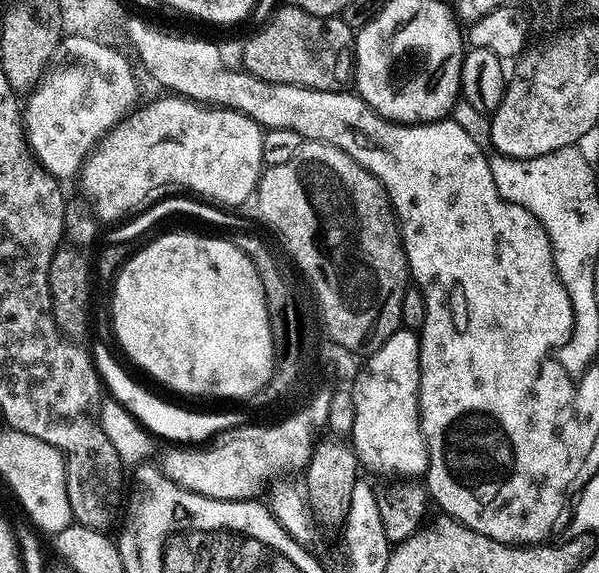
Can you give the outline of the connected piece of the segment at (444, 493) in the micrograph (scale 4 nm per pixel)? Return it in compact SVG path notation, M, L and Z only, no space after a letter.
M132 18L125 24L124 30L128 33L128 42L136 49L136 54L140 57L140 62L144 65L144 70L157 82L160 86L165 86L165 91L171 92L173 95L181 98L190 98L194 102L201 104L207 104L209 106L218 106L225 110L241 110L246 116L250 116L260 127L265 131L272 129L293 129L294 132L298 132L299 136L303 140L309 142L325 142L326 144L334 144L334 148L342 148L342 152L346 152L354 160L358 160L358 164L362 164L362 168L366 168L372 175L374 175L378 181L382 184L382 188L388 193L388 198L392 202L392 209L397 212L403 212L408 210L405 214L402 214L402 221L399 223L400 236L404 239L404 255L408 261L408 273L411 281L415 285L419 286L420 290L424 293L424 299L426 300L426 320L424 321L424 327L418 332L420 339L420 427L424 433L424 439L428 445L428 469L426 471L426 489L430 495L431 501L436 502L441 506L443 513L447 517L453 518L456 522L461 522L466 528L470 528L474 532L478 532L482 536L490 536L494 540L505 544L544 544L549 541L548 538L552 534L552 529L555 528L559 518L565 515L565 510L560 506L560 458L562 458L562 446L560 446L560 374L563 368L557 362L557 359L553 357L554 348L560 347L571 336L572 325L574 324L574 312L571 310L570 298L567 296L566 288L563 287L562 280L559 279L559 273L555 270L555 256L552 250L552 244L548 239L547 233L544 231L543 224L536 219L531 212L526 208L520 207L518 204L508 203L498 194L494 184L494 176L491 175L491 164L489 155L484 155L484 146L479 142L475 142L470 138L470 134L466 132L465 128L460 128L453 120L441 120L439 122L418 122L415 124L409 124L406 122L391 122L388 118L383 118L381 114L370 109L370 107L364 102L364 99L355 92L349 92L347 89L341 88L338 90L311 90L310 88L302 88L301 86L291 86L290 84L274 84L273 82L267 82L262 80L258 76L248 73L243 68L237 68L237 70L231 70L230 67L224 63L224 54L215 46L212 42L207 42L204 38L183 38L180 34L167 34L164 30L159 30L156 26L151 26L148 22L143 22L140 18Z

